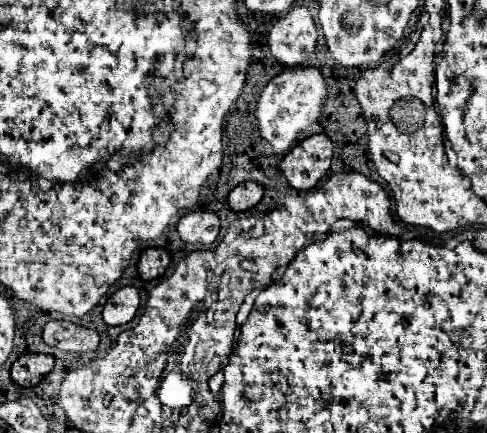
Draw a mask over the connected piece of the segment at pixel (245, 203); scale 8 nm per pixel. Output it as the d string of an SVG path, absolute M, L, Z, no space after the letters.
M245 181L245 183L239 183L231 193L229 193L229 207L233 211L249 211L253 209L261 197L265 193L265 187L255 183L255 181Z

